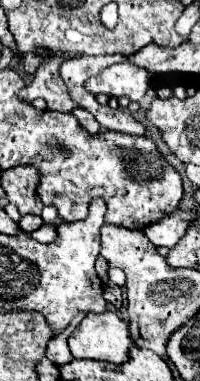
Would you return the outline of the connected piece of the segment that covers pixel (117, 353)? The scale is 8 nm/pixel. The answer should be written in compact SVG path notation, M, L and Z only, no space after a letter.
M87 312L69 336L69 350L75 358L105 360L121 364L131 348L129 326L115 312Z

